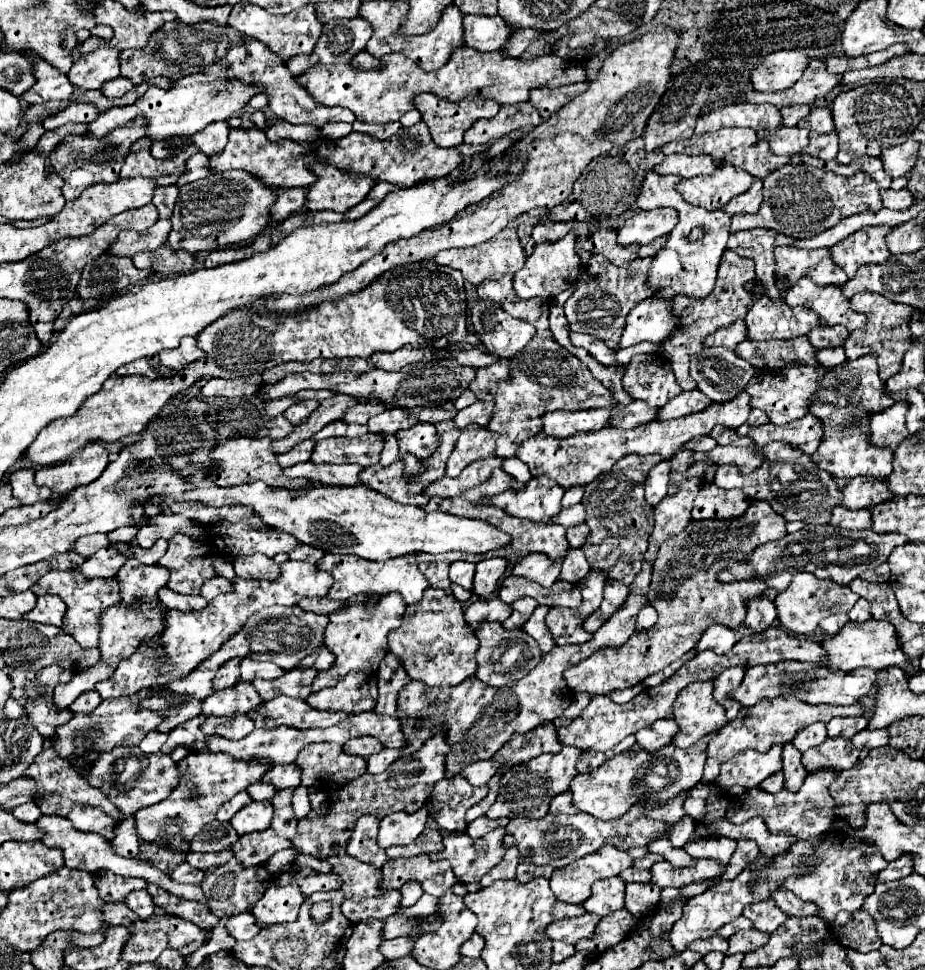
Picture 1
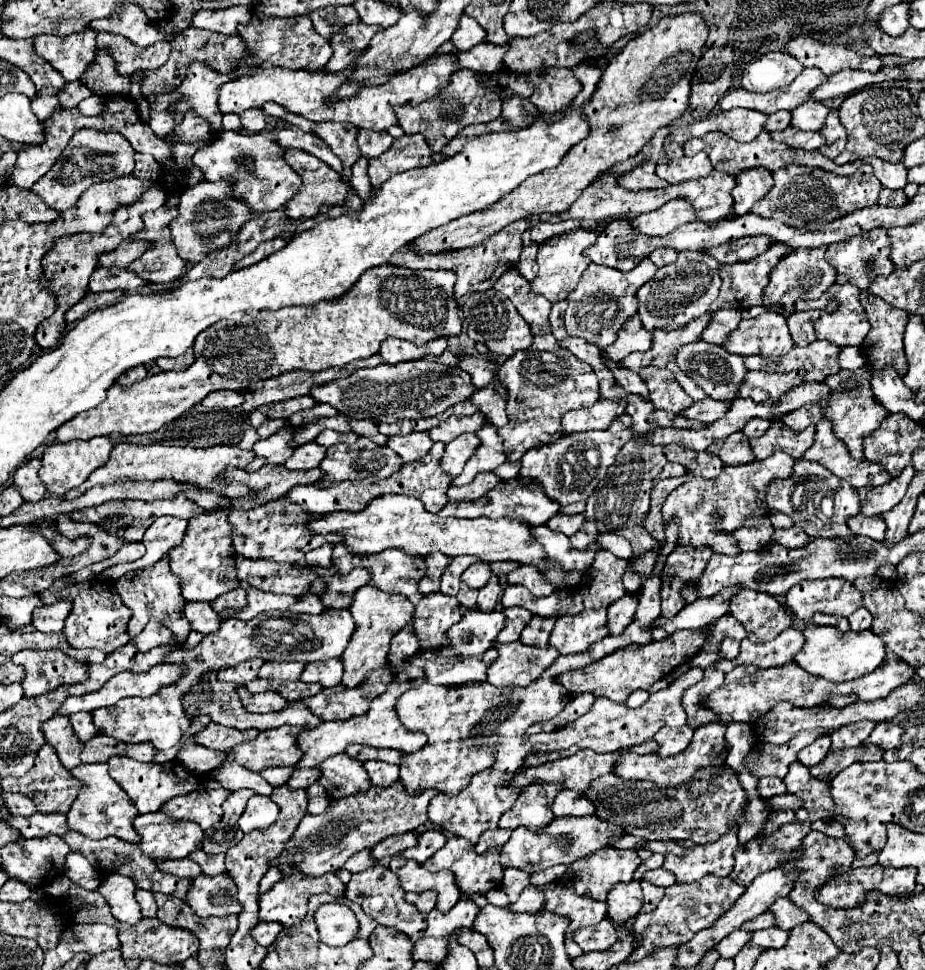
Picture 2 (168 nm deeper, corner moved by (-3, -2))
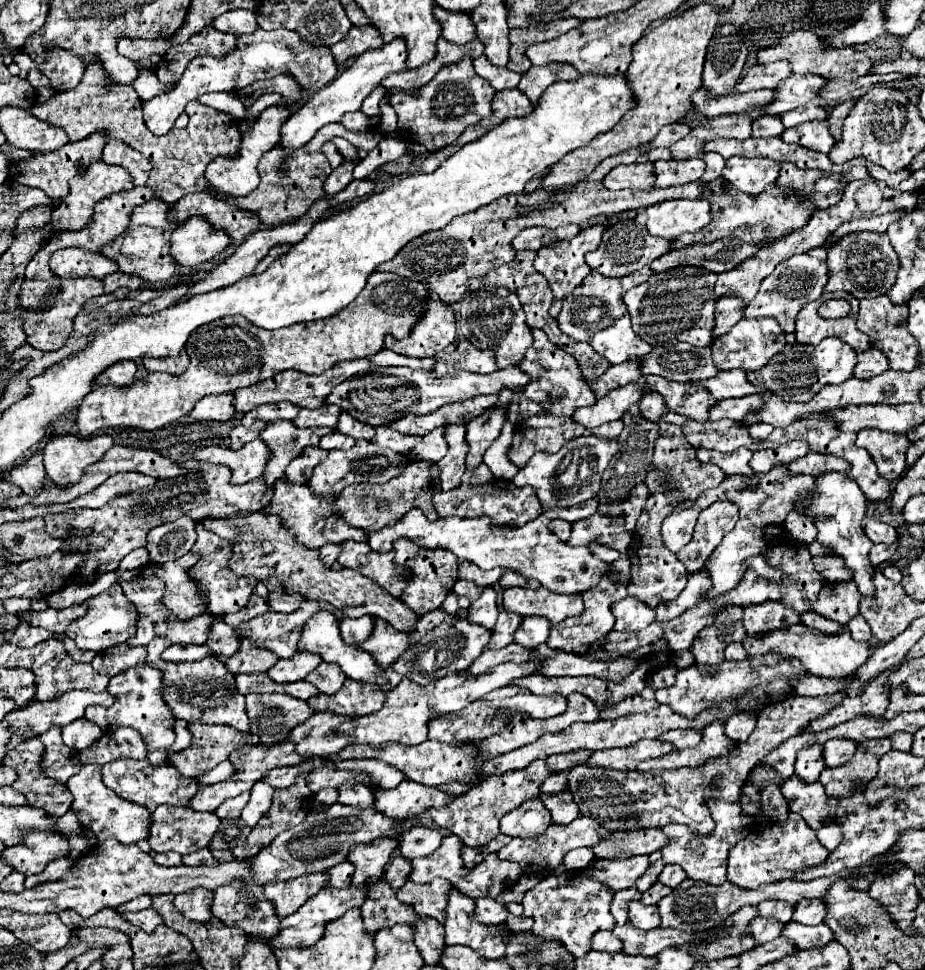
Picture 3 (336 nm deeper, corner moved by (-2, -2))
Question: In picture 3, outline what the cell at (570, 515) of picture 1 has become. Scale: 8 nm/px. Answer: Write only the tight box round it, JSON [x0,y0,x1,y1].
[549,520,571,540]

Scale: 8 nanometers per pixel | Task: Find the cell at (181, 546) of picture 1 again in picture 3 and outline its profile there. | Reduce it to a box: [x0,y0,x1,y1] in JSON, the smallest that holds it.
[189,520,257,616]

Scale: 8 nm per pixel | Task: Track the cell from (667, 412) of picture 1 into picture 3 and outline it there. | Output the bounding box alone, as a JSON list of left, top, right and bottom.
[709,396,763,420]

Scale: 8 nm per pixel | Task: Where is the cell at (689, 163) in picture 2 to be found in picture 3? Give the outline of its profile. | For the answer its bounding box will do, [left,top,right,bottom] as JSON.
[653,158,705,188]

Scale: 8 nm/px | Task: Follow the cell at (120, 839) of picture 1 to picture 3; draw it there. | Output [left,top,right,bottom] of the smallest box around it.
[149,806,219,854]

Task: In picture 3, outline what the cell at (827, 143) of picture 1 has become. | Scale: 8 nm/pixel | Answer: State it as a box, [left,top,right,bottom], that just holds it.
[827,100,853,140]

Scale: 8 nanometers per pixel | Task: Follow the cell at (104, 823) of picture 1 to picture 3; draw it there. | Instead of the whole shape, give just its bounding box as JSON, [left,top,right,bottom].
[67,764,149,844]

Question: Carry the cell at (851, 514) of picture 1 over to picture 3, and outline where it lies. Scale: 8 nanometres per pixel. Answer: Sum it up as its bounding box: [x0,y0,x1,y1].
[865,518,897,544]

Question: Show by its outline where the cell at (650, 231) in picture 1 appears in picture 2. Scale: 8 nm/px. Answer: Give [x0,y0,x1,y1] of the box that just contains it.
[632,200,696,236]

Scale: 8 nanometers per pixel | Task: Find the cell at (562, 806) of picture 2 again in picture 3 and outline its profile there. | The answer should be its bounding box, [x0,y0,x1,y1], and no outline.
[545,792,579,824]

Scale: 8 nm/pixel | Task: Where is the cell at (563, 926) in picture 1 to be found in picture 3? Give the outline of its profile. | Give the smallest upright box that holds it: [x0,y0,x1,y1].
[591,930,621,952]

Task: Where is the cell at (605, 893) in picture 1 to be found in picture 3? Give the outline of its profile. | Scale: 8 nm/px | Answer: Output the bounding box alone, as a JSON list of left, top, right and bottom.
[629,900,657,930]

